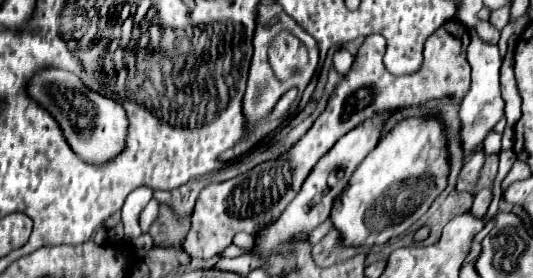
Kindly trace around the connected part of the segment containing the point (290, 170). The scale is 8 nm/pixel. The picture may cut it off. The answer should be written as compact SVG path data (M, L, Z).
M448 21L444 23L438 31L434 31L432 37L428 37L426 41L426 51L424 51L424 65L418 73L414 75L404 75L404 77L394 77L392 73L386 71L384 67L384 57L386 40L382 35L370 35L366 37L366 41L362 43L356 59L354 59L354 65L352 69L344 75L344 79L338 83L338 87L334 89L330 101L328 101L328 107L326 111L316 119L316 123L312 125L312 129L284 155L280 155L278 159L270 159L266 163L260 163L256 165L252 171L244 173L244 175L238 175L234 179L228 179L224 183L212 183L208 187L202 189L202 193L198 195L198 201L196 201L196 207L194 207L194 219L192 219L192 225L190 225L190 231L186 233L184 241L182 241L182 249L186 249L186 253L190 257L198 257L198 259L210 259L210 257L216 257L220 255L220 251L224 247L228 247L232 243L232 237L238 233L238 231L246 231L250 235L258 233L262 227L274 223L280 213L286 209L286 205L298 195L306 175L310 173L310 169L316 165L316 161L332 149L332 145L344 135L348 133L350 129L354 129L358 123L364 123L366 119L370 119L372 115L378 115L378 113L386 113L386 111L400 111L400 109L408 109L408 107L416 107L416 105L422 105L426 101L432 101L432 99L444 99L444 97L454 97L458 103L462 103L462 97L468 93L468 87L470 87L470 63L466 59L466 49L468 49L468 43L470 43L470 35L468 35L468 29L460 25L460 21Z

